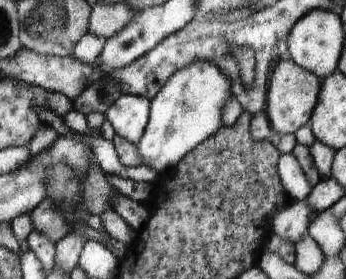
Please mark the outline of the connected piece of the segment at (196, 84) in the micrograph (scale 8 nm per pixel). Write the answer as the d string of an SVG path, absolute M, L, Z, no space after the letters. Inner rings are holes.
M198 60L174 72L168 83L150 100L149 120L136 150L144 165L157 173L177 167L198 144L224 128L222 110L233 96L233 80L218 64Z

